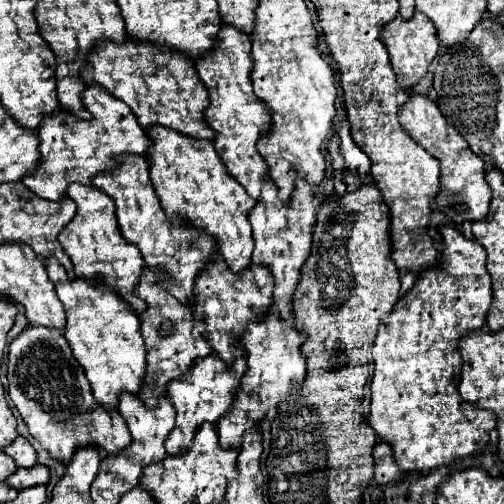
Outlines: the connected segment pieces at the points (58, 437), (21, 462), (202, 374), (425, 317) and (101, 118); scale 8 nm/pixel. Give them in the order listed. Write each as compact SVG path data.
M27 326L9 346L7 380L9 398L29 426L31 436L63 464L71 460L79 444L95 444L107 454L117 454L131 442L125 418L117 410L107 410L95 402L89 380L61 330Z
M17 436L17 438L5 448L5 454L9 454L9 456L15 460L17 466L29 468L29 466L33 466L33 464L37 462L37 452L35 452L35 448L33 448L33 446L29 444L29 440L23 438L23 436Z
M235 350L235 362L227 364L219 358L219 354L209 354L205 358L195 358L191 370L187 370L183 376L175 378L169 382L167 386L167 396L173 402L175 410L177 410L177 424L171 430L165 448L169 456L177 456L183 454L189 446L191 440L195 436L195 430L203 424L203 422L217 422L221 414L225 414L233 402L233 392L235 386L239 384L239 380L245 374L245 352Z
M439 226L439 234L445 242L445 248L437 266L417 274L413 288L403 298L399 298L393 310L381 320L373 346L375 372L371 380L369 424L381 440L391 444L395 462L401 466L401 470L423 474L431 472L435 466L481 450L489 442L489 432L495 428L495 414L491 410L471 406L459 396L457 390L461 374L461 354L457 350L457 342L469 330L481 328L485 324L485 314L493 298L491 278L485 268L487 252L483 246L479 246L479 242L467 240L453 226Z
M87 84L83 92L83 106L91 110L91 120L81 120L69 110L61 108L57 114L49 114L37 128L39 136L39 166L23 176L23 184L45 200L63 200L67 186L71 182L91 184L91 178L97 172L117 168L115 158L121 154L145 154L151 146L151 140L145 136L145 130L139 126L135 114L123 106L117 98L111 98L103 86Z

